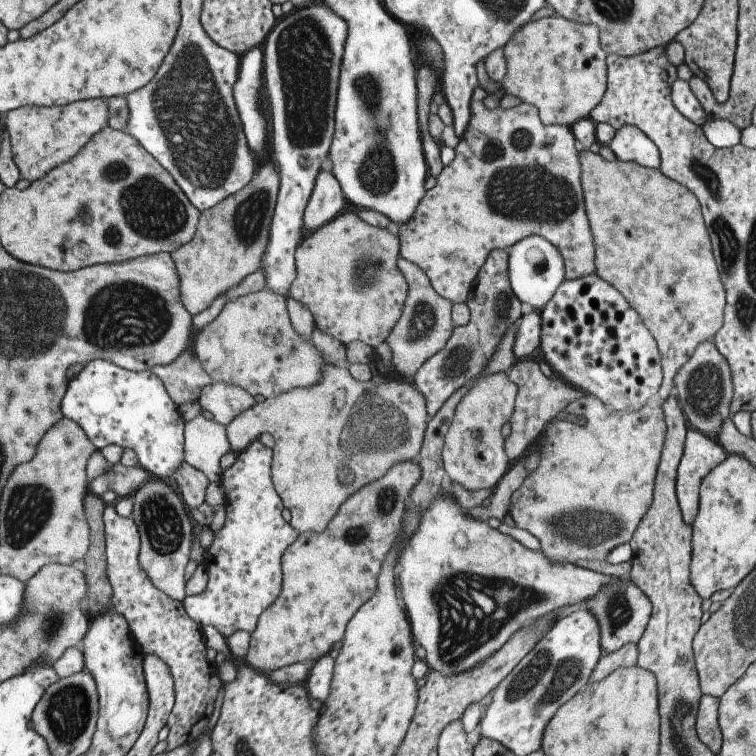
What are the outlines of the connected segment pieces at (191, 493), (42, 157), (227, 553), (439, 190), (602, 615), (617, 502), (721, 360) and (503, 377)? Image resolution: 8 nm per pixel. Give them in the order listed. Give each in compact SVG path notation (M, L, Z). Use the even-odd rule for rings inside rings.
M184 460L172 478L176 479L178 488L182 489L188 509L196 509L205 502L206 489L210 482L203 472L196 470Z
M88 99L51 107L21 106L4 116L14 162L21 178L31 183L73 159L94 134L109 126L107 99Z
M258 439L253 440L241 452L236 453L232 466L223 469L220 483L225 490L225 521L213 532L213 541L207 548L204 567L208 580L206 588L196 595L189 595L182 604L196 624L214 626L226 639L236 631L251 632L257 627L260 615L276 602L283 587L281 558L284 551L300 536L295 528L282 517L284 508L271 477L273 450L266 448Z
M480 86L474 89L469 106L471 115L466 130L462 133L460 142L453 148L455 158L450 164L443 167L442 172L437 176L436 184L425 192L425 195L414 211L413 217L405 223L399 224L397 235L399 238L399 256L417 264L426 273L434 290L442 298L451 300L452 304L465 303L467 301L478 271L482 268L490 251L494 249L507 249L519 240L530 235L541 236L558 249L558 252L560 252L564 259L566 280L581 279L582 277L595 273L595 246L585 211L585 200L583 197L583 188L581 187L579 152L574 147L574 140L576 138L571 132L571 127L564 125L545 125L539 118L539 110L537 108L509 108L508 110L503 109L501 106L497 109L486 108L483 100L487 94Z
M619 580L614 585L604 587L596 596L587 600L588 610L594 613L600 627L601 649L611 653L622 648L625 644L640 640L648 624L652 605L648 597L630 580Z
M586 395L570 402L559 414L559 418L554 419L545 428L539 442L539 465L521 482L520 488L511 496L508 514L512 516L516 527L531 532L540 541L541 551L553 563L575 564L577 560L606 561L605 558L614 547L629 542L638 523L652 504L655 478L666 431L667 424L661 406L652 406L652 404L646 403L640 410L632 412L615 411L592 395Z
M713 340L702 341L694 349L692 356L680 367L673 376L674 393L677 396L680 408L686 414L686 420L697 431L717 436L723 420L732 418L729 411L733 397L733 382L731 370L726 358L722 356Z
M494 373L477 380L461 398L453 421L443 440L441 457L448 476L454 483L471 491L493 489L510 468L505 453L502 425L512 416L517 399L517 385L506 373Z

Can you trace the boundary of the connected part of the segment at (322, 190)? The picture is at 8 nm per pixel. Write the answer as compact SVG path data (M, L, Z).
M323 169L317 174L314 188L303 216L304 231L314 232L344 210L346 197L331 172Z

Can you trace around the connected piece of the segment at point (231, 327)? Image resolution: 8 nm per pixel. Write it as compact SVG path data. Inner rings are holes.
M268 288L239 296L223 306L220 314L210 324L194 332L192 348L200 364L216 383L234 385L244 389L248 394L275 397L296 387L309 387L316 384L321 377L321 366L328 365L319 350L312 344L311 338L304 340L292 326L287 311L288 297L280 296Z

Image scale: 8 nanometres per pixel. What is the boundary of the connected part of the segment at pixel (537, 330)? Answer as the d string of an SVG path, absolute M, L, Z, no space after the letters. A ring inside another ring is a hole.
M535 309L524 314L518 322L513 353L516 358L532 356L541 343L541 313Z

